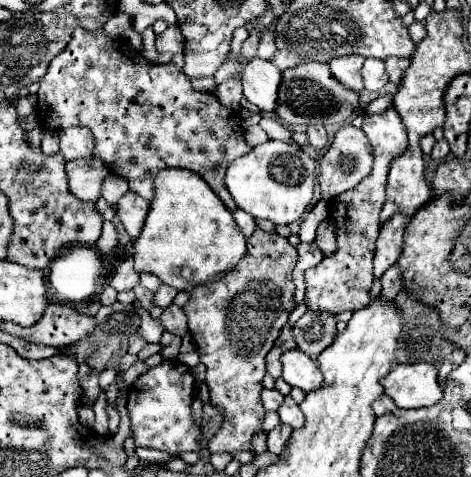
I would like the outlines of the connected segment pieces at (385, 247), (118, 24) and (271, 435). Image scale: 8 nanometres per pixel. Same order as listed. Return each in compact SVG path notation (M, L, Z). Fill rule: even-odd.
M398 214L388 222L388 230L380 230L380 236L376 240L376 252L374 252L374 278L380 278L392 264L398 260L398 252L402 250L402 238L408 218L404 214Z
M118 12L112 18L108 18L108 22L104 22L102 32L108 38L120 38L126 28L130 28L130 16L126 12Z
M284 424L276 426L272 432L268 432L268 450L272 454L282 454L282 450L288 444L290 436L292 436L292 428L290 426L284 426Z

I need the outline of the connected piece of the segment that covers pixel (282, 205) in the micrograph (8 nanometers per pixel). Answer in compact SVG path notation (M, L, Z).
M270 140L256 146L250 154L236 158L226 172L226 188L236 200L238 208L246 210L254 218L272 220L274 224L292 224L300 220L314 194L314 160L286 142Z

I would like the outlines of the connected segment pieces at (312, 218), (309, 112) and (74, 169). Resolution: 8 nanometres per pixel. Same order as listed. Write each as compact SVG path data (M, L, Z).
M321 199L302 220L300 224L300 240L302 242L314 242L316 240L316 228L320 222L330 215L330 201Z
M308 62L304 66L290 68L282 74L278 118L286 126L310 126L310 124L342 124L362 112L360 94L342 86L322 62Z
M76 158L68 162L68 184L76 198L96 202L108 168L98 158Z

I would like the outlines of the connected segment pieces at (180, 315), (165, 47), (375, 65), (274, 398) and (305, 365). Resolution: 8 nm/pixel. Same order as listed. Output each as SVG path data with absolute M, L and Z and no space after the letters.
M170 304L168 308L164 308L162 316L160 316L162 326L176 334L176 336L186 336L188 334L188 326L186 326L186 314L182 308L178 308L176 304Z
M168 26L162 34L156 36L156 50L158 54L170 52L170 54L182 53L184 49L184 37L178 26Z
M366 58L362 66L362 78L364 78L364 88L366 90L380 90L388 82L388 74L384 68L382 60L376 58Z
M262 390L262 404L266 410L278 410L284 402L284 396L278 390Z
M290 350L280 360L284 366L282 378L290 386L302 388L304 392L312 392L312 390L318 390L322 386L324 378L322 378L322 372L318 368L318 362L310 360L300 350Z

